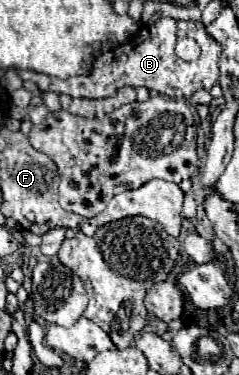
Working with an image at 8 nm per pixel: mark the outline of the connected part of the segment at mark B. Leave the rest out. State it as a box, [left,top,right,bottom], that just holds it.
[17,18,223,100]

